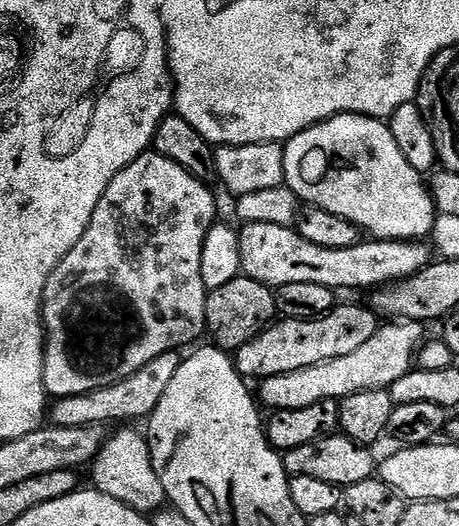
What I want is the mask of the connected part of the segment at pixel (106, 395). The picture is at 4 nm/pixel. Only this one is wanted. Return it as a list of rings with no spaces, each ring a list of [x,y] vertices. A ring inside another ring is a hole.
[[[180,351],[159,354],[159,358],[147,362],[143,370],[135,370],[135,374],[111,386],[103,386],[87,394],[75,394],[54,399],[47,412],[48,423],[54,428],[92,428],[113,424],[116,420],[125,420],[121,422],[144,421],[153,413],[155,406],[159,406],[164,392],[167,391],[167,386],[171,383],[171,378],[175,378],[175,370],[179,370],[182,359]]]

